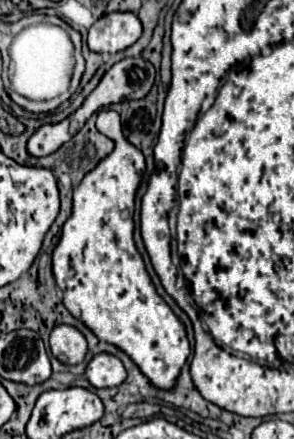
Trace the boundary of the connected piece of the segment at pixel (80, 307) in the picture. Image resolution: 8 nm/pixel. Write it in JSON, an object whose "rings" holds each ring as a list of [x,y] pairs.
{"rings":[[[100,111],[96,127],[116,141],[116,149],[76,187],[72,217],[64,223],[60,243],[52,255],[56,285],[64,293],[62,301],[66,309],[78,321],[98,339],[122,349],[154,387],[170,391],[176,387],[180,369],[190,355],[186,327],[156,293],[146,273],[132,239],[132,217],[120,215],[124,209],[134,209],[146,161],[142,151],[122,137],[120,115],[116,111]]]}

